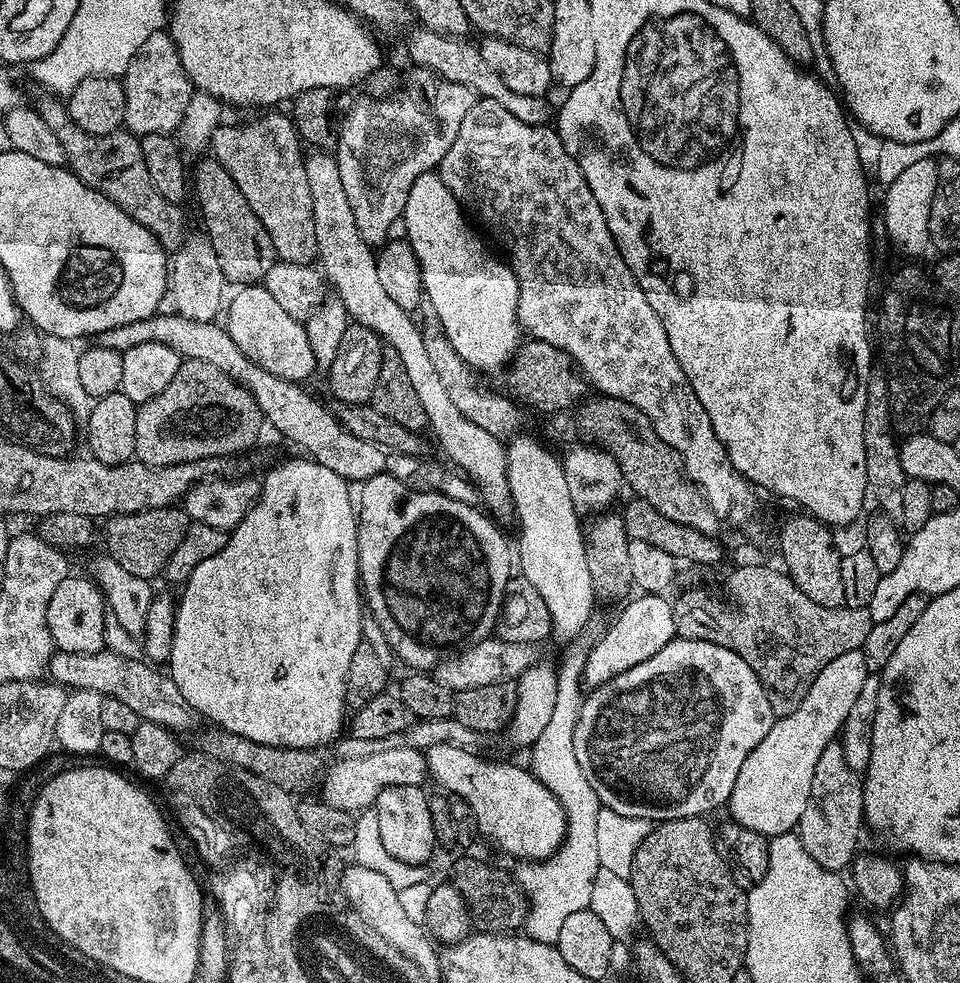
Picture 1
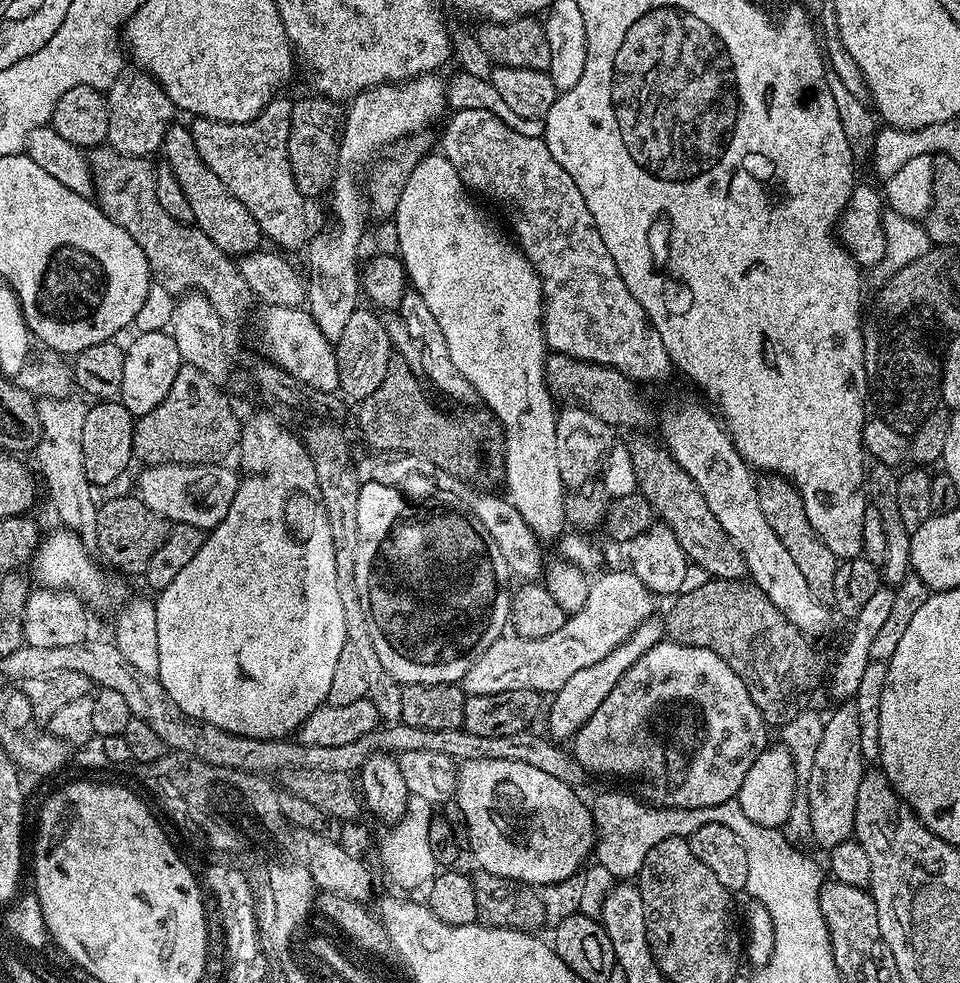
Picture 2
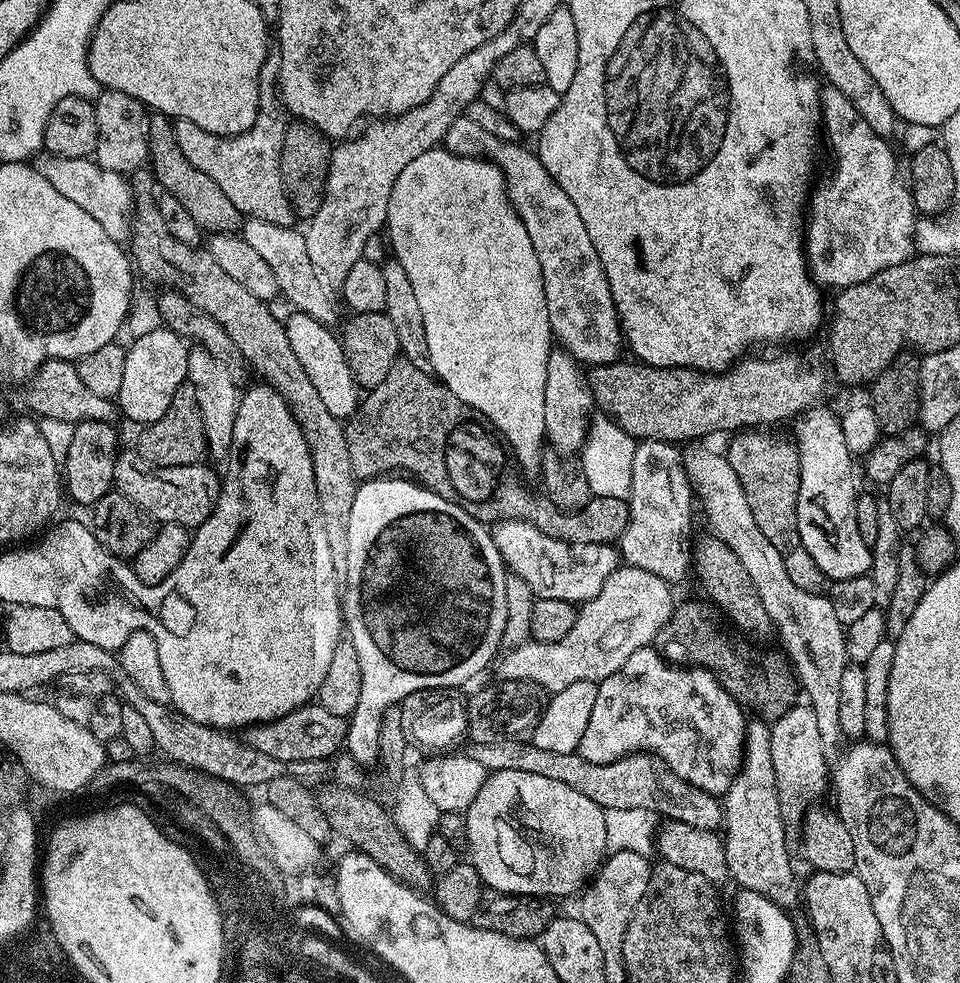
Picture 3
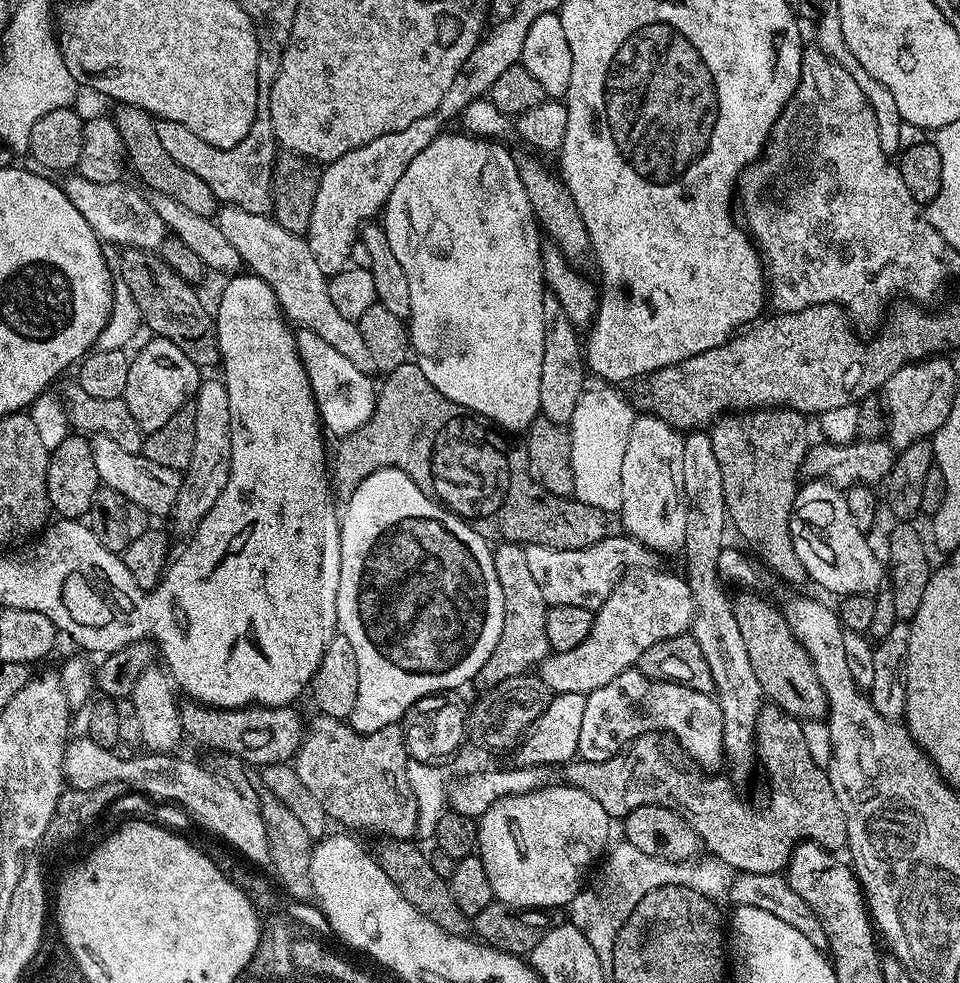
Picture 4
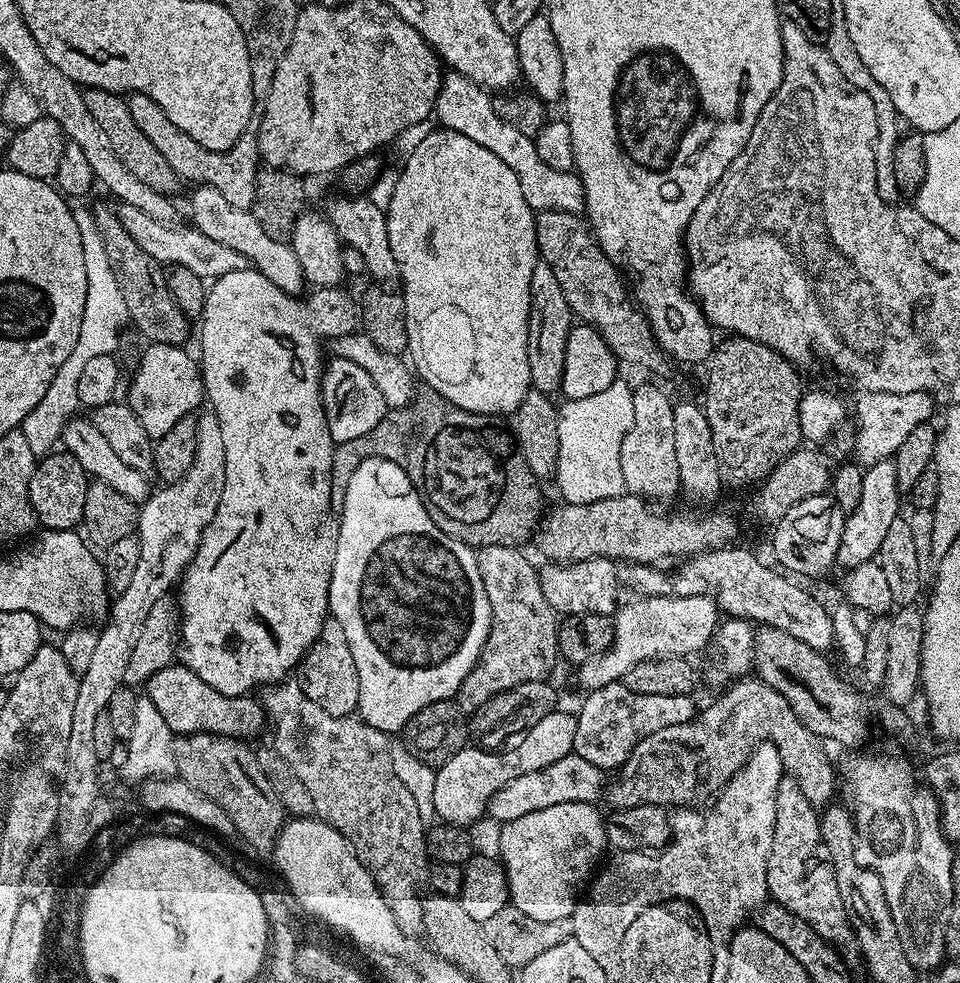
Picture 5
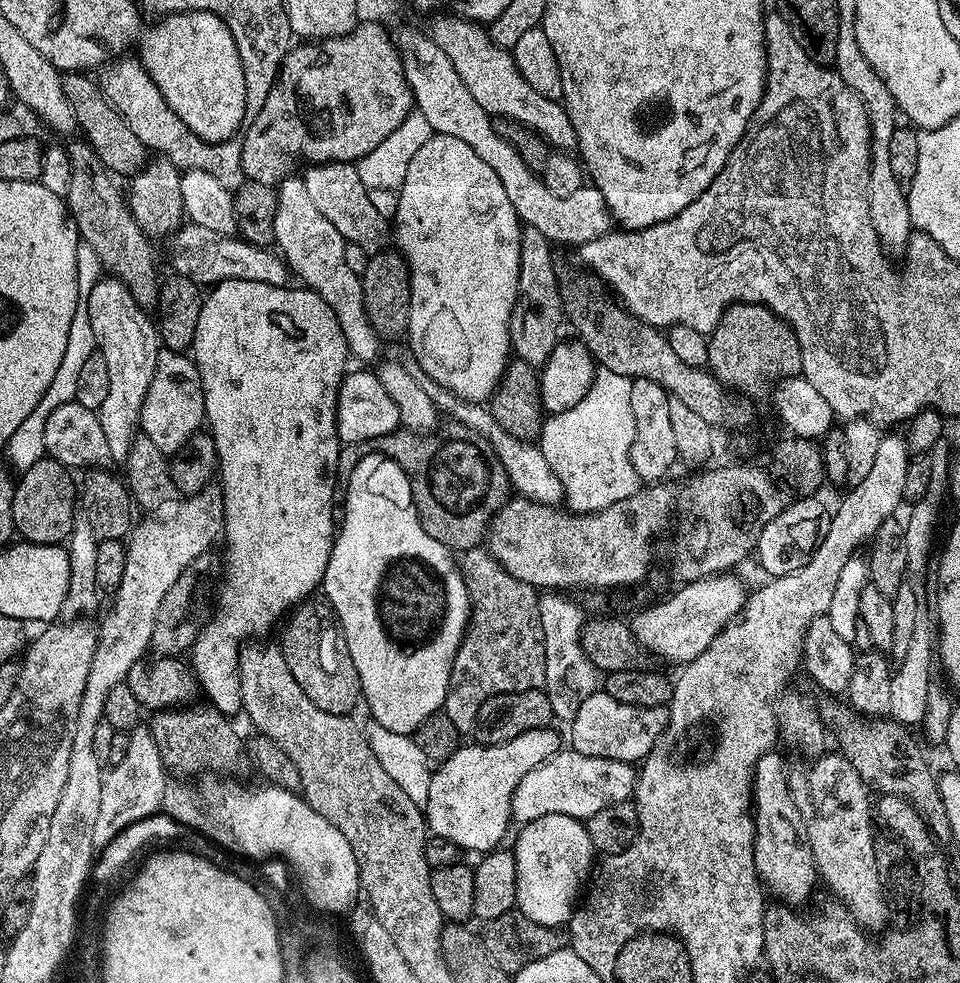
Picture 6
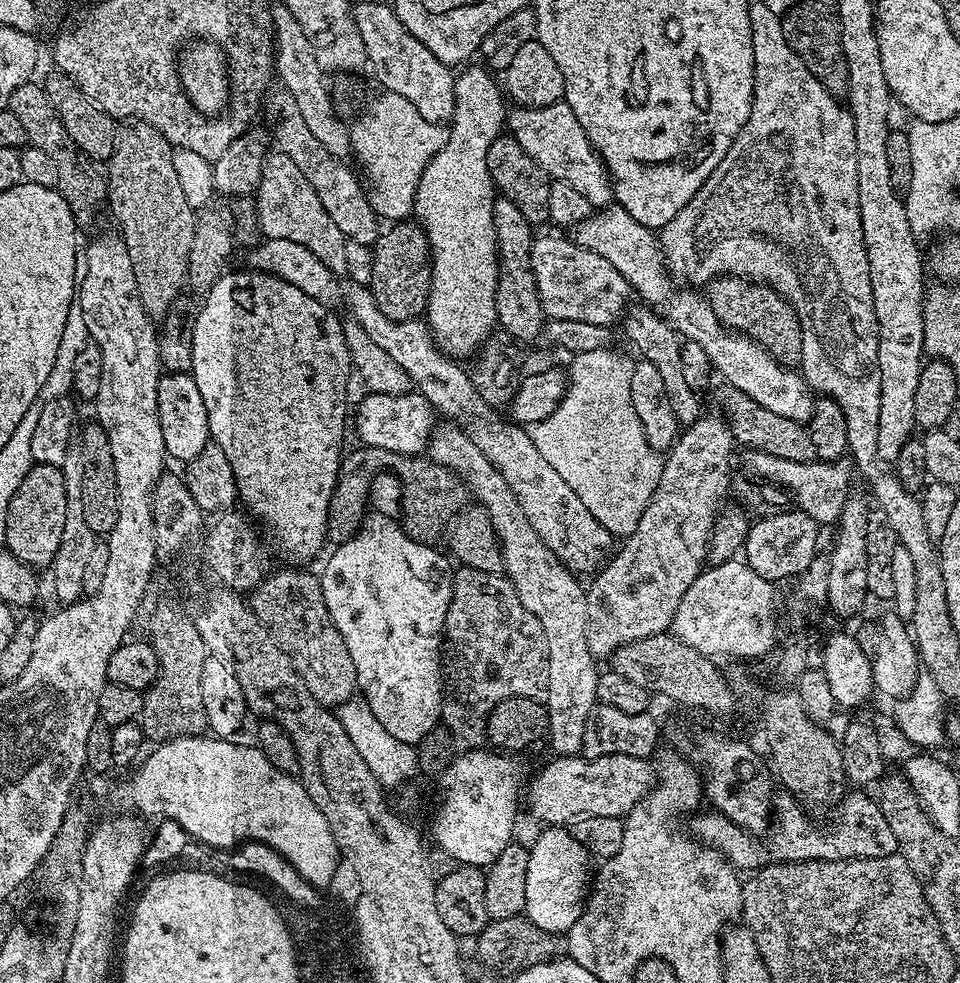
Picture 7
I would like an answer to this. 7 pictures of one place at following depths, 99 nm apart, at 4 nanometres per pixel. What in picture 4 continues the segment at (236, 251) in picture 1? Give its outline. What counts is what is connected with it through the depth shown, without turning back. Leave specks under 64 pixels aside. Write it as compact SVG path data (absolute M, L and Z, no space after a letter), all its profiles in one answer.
M122 104L113 109L110 115L118 126L118 134L124 143L127 167L132 167L140 175L141 182L146 186L144 188L174 198L178 206L187 206L193 214L215 217L218 201L214 190L210 190L210 186L206 186L206 182L202 182L198 174L186 170L186 166L178 166L178 162L174 162L170 154L166 154L162 142L158 142L158 130L153 116L141 108L131 108L129 104Z

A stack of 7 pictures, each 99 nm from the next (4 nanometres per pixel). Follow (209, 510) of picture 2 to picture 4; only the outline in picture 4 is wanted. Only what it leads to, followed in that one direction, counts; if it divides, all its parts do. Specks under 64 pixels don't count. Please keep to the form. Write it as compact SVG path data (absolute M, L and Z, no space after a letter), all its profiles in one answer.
M93 435L91 441L94 466L98 469L98 478L103 487L118 490L118 494L130 498L130 502L142 506L142 510L148 513L149 517L167 517L171 513L174 502L178 498L182 479L177 469L158 466L158 462L150 462L150 458L146 458L140 452L122 450L122 446L114 442L114 438Z

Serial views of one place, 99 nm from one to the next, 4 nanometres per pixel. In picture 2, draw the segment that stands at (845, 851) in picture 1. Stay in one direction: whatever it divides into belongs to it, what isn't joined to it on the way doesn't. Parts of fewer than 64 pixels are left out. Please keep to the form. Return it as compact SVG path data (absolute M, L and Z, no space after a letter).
M840 702L835 706L837 708L832 713L827 713L822 742L818 744L813 765L806 775L811 839L820 843L825 850L837 848L842 842L853 839L858 786L866 771L866 761L862 754L862 730L858 726L856 705L852 702Z

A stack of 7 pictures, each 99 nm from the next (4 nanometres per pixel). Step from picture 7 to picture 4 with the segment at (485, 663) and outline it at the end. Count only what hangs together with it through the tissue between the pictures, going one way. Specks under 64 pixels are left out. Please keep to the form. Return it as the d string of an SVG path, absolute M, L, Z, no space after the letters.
M500 542L493 547L492 557L494 570L498 574L498 586L502 586L504 621L498 646L494 646L494 654L486 658L486 666L482 666L476 675L474 687L477 693L490 691L498 686L498 682L506 682L506 678L531 673L550 654L546 638L546 614L550 606L546 598L542 598L538 582L534 582L524 548L519 544Z

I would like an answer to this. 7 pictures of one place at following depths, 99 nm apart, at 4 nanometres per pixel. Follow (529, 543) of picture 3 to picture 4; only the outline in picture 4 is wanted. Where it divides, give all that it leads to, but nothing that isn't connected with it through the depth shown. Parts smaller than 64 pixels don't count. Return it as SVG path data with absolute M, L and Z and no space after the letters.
M609 534L603 536L594 546L578 550L558 550L550 546L529 544L524 548L526 562L538 586L542 589L542 598L549 606L582 606L593 610L600 608L606 598L620 583L620 577L633 568L653 568L660 558L657 553L645 548L627 534Z

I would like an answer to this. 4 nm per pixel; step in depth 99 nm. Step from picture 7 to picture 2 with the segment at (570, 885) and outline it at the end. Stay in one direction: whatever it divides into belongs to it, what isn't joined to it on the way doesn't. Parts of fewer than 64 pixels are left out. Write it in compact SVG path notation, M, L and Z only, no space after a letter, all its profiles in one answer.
M502 758L463 761L456 769L454 799L462 806L466 816L467 847L472 850L472 856L476 859L475 867L498 878L510 878L533 886L573 879L581 871L585 861L593 855L597 842L591 807L585 802L583 804L576 797L576 792L573 785L558 782L554 774L546 774L526 762L502 762Z

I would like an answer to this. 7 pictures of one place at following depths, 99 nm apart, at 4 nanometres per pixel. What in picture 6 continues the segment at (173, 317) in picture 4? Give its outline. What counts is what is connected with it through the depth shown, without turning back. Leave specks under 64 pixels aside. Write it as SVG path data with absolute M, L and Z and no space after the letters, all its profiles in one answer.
M87 141L67 145L71 166L70 186L64 197L69 215L76 224L83 243L94 246L101 265L112 270L111 275L119 278L133 294L135 301L150 308L159 299L159 279L152 266L151 239L145 235L128 208L127 197L114 182L113 173L97 158L97 154Z

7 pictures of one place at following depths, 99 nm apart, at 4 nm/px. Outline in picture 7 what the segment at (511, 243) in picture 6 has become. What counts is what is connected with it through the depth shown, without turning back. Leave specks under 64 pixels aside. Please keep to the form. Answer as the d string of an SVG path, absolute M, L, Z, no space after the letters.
M465 67L465 72L456 76L456 105L448 141L426 166L412 207L415 223L426 234L432 251L428 331L441 352L451 358L475 357L498 324L496 287L500 260L496 257L494 234L498 193L486 166L486 150L505 131L506 98L497 77L487 67L479 67Z

